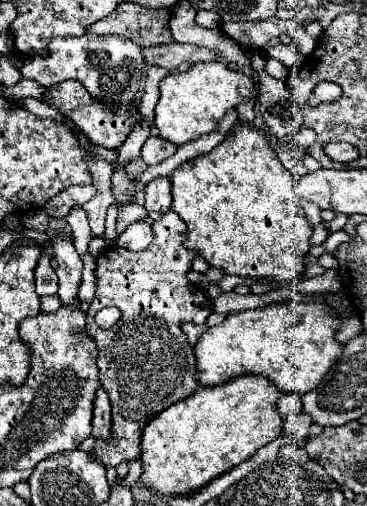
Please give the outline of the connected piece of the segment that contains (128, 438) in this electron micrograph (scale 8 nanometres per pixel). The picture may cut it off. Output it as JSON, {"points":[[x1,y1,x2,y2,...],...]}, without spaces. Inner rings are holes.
{"points":[[168,211,160,221,154,221,154,239,152,245,140,253,132,253,122,247,108,245,104,253,96,259,96,293,90,303,90,309,86,313,86,321,90,327,90,335,94,337,100,355,96,359,96,365,100,367,100,383,104,391,110,397,112,403,112,441,106,441,102,445,94,445,94,455,104,465,118,465,122,461,132,461,140,455,140,443,142,443,142,429,164,409,168,409,172,403,188,397,198,389,196,381,196,357,194,347,188,343,186,333,182,331,182,323,206,323,208,315,212,313,212,301,208,295,192,285,188,281,188,273,192,271,192,259,198,255,192,249,184,247,184,241,188,237,186,223,172,211],[104,307,118,307,122,311,120,321,110,329,100,329,94,323,94,315]]}

